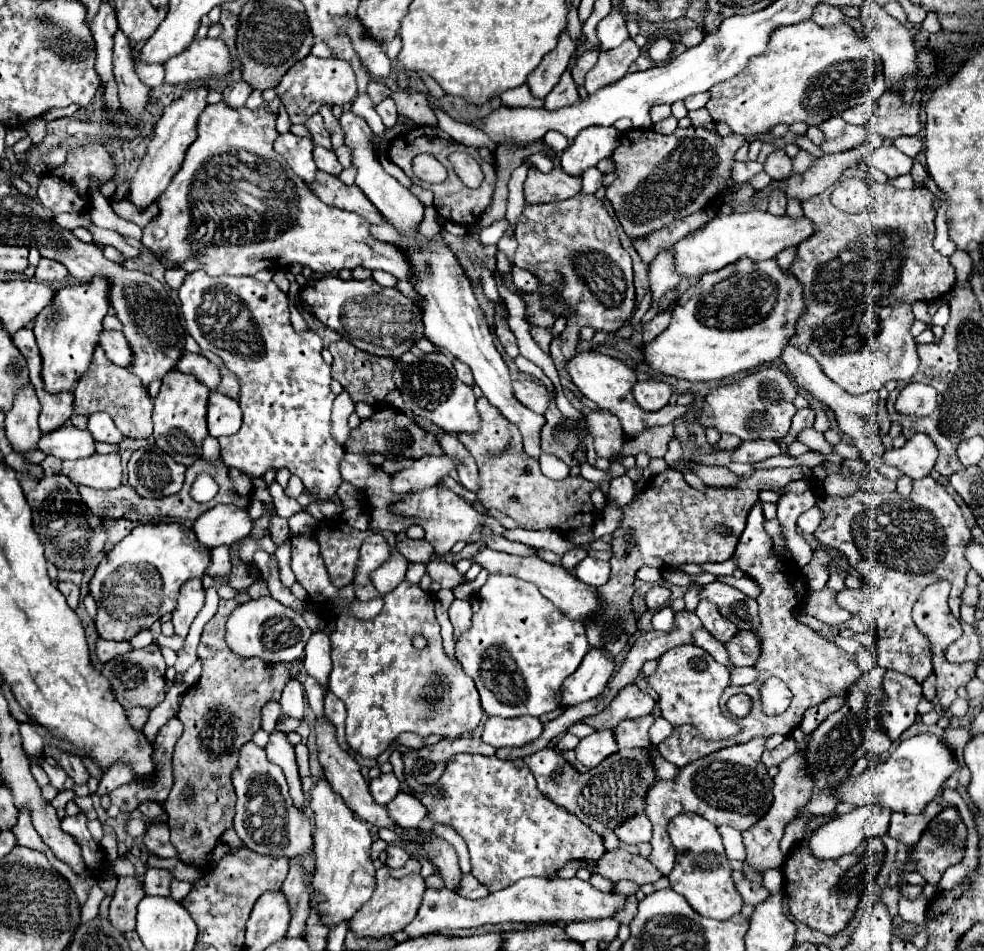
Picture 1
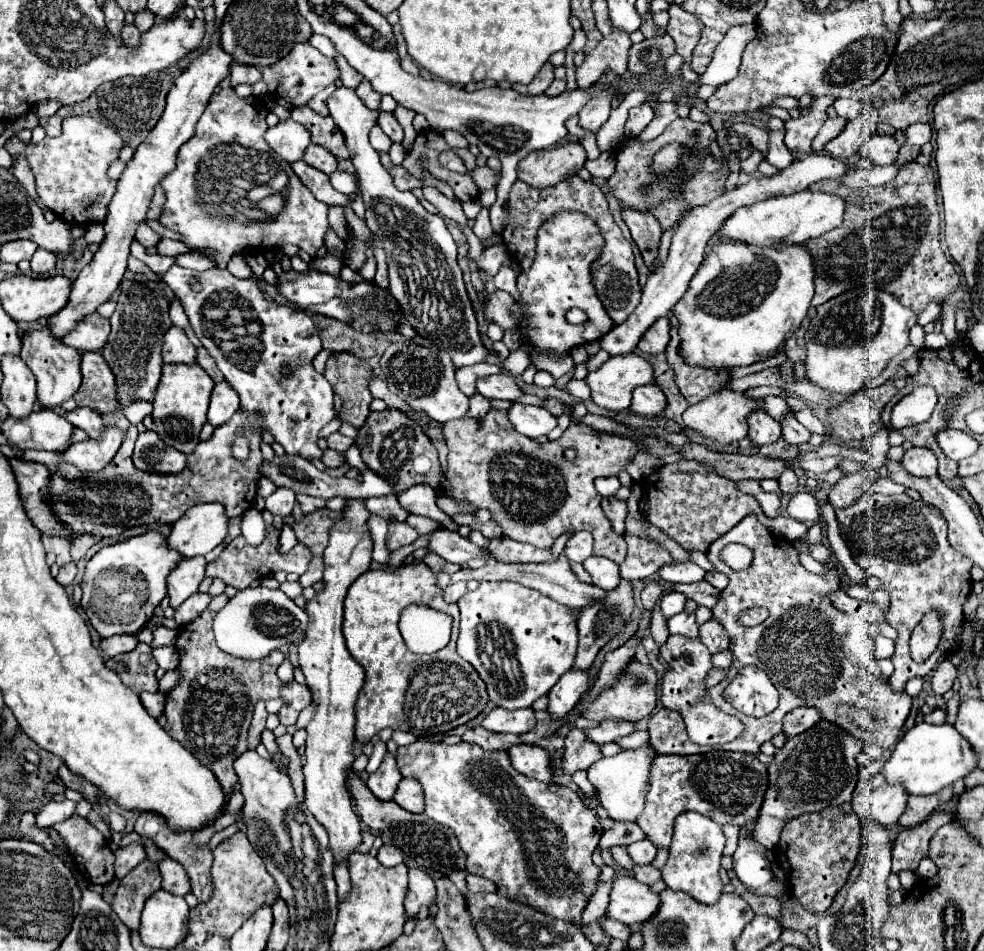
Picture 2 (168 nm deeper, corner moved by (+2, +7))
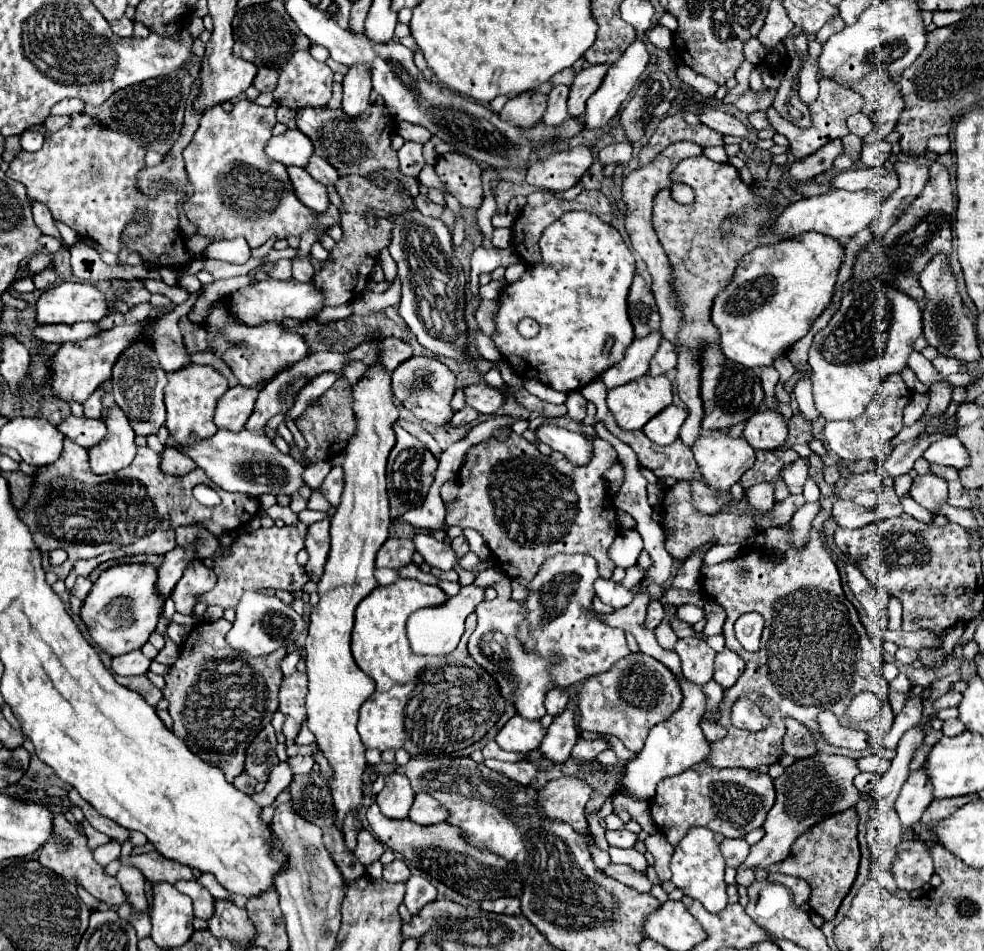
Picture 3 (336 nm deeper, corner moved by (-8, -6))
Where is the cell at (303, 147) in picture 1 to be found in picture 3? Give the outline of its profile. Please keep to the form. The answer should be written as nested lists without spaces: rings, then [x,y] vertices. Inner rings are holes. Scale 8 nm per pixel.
[[[287,129],[283,135],[269,139],[265,153],[285,167],[305,167],[313,155],[313,143],[299,129]]]

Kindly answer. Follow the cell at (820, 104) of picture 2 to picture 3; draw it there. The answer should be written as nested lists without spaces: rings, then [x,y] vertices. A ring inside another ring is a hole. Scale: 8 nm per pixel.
[[[819,81],[819,97],[817,97],[815,103],[809,105],[811,121],[813,121],[813,125],[809,129],[795,127],[787,119],[779,117],[779,113],[773,107],[767,111],[767,119],[771,121],[771,125],[775,127],[777,133],[781,133],[781,135],[785,135],[789,139],[789,151],[791,151],[791,155],[795,159],[805,159],[811,153],[815,153],[817,149],[821,149],[823,145],[827,145],[829,141],[833,141],[837,137],[845,137],[849,133],[845,121],[847,121],[849,115],[859,113],[861,105],[863,105],[863,97],[859,93],[855,93],[851,89],[845,89],[845,87],[839,87],[839,85],[833,85],[833,81]]]

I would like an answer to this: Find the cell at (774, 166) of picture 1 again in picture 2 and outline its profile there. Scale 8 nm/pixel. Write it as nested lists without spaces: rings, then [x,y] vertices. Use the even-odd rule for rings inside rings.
[[[735,122],[733,130],[739,136],[745,136],[751,142],[751,146],[755,146],[757,150],[761,150],[761,152],[769,150],[769,146],[767,146],[767,130],[765,128],[759,128],[759,126],[749,124],[749,122]]]

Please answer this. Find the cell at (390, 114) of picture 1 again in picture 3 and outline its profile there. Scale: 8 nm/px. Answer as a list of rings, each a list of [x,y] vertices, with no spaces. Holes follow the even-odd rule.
[[[407,141],[399,151],[399,169],[409,175],[409,177],[417,177],[421,167],[425,165],[423,161],[423,145],[415,143],[415,141]]]

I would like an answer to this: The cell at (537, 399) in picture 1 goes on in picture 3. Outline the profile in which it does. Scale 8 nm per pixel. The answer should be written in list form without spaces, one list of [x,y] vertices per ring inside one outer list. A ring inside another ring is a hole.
[[[469,385],[465,387],[465,403],[475,407],[479,413],[487,413],[487,415],[493,415],[497,409],[501,409],[507,401],[507,397],[489,387],[489,385]]]

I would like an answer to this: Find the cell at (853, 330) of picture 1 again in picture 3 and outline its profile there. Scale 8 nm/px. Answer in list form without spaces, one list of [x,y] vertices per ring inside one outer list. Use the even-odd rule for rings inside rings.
[[[855,285],[849,293],[845,293],[839,311],[833,315],[829,325],[821,329],[813,337],[813,345],[809,349],[809,365],[813,369],[813,397],[815,407],[827,419],[855,419],[859,417],[867,403],[877,395],[877,389],[891,373],[899,373],[907,367],[907,359],[913,351],[913,341],[923,333],[921,309],[905,293],[897,293],[897,289],[871,289],[867,295],[867,285]]]

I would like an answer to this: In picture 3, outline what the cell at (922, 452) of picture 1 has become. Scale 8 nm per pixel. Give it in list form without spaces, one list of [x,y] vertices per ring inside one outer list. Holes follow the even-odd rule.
[[[933,473],[917,475],[911,485],[911,497],[933,513],[941,503],[947,501],[947,481]]]

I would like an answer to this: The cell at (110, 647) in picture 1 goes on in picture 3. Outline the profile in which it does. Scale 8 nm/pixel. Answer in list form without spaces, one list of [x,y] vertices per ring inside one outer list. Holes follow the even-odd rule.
[[[139,649],[137,651],[131,651],[127,655],[117,655],[113,657],[113,671],[117,675],[141,675],[141,673],[147,673],[149,671],[149,665],[151,665],[151,659],[147,659]]]

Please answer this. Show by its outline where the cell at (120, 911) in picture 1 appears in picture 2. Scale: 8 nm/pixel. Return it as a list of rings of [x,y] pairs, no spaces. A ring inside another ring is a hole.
[[[143,860],[121,880],[111,906],[129,930],[139,928],[139,916],[143,904],[159,888],[161,888],[159,864],[151,860]]]

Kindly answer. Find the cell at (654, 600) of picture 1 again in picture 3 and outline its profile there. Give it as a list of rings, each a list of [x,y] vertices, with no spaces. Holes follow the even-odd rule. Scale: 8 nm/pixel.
[[[653,601],[653,603],[649,603],[649,607],[647,607],[647,619],[645,619],[645,625],[649,627],[649,629],[655,629],[657,625],[659,625],[659,621],[663,619],[663,605],[659,603],[659,601]]]

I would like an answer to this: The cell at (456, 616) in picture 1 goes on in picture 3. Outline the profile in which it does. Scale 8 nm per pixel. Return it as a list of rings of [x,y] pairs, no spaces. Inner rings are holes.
[[[467,585],[467,587],[461,587],[461,591],[455,597],[451,597],[445,605],[415,611],[407,621],[407,639],[411,643],[413,653],[447,657],[459,645],[459,639],[465,631],[467,615],[473,613],[475,605],[481,601],[483,601],[483,589],[475,585]]]

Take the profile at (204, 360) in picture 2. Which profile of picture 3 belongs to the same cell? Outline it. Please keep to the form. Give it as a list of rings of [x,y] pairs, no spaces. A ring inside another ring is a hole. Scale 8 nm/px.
[[[199,351],[199,353],[193,353],[191,359],[193,359],[193,363],[197,363],[197,365],[209,365],[209,367],[213,367],[215,371],[219,371],[219,373],[229,381],[229,387],[237,385],[237,379],[233,377],[233,373],[227,369],[227,365],[225,365],[213,351]]]

